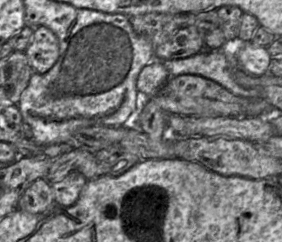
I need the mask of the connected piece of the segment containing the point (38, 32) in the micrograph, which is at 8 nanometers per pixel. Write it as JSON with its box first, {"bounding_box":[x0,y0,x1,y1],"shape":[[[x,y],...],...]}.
{"bounding_box":[25,26,59,72],"shape":[[[45,26],[33,28],[31,43],[25,54],[34,72],[47,72],[59,58],[59,41],[57,36]]]}

